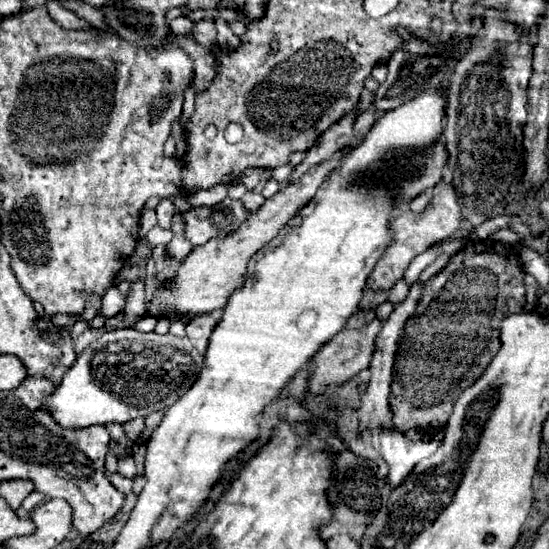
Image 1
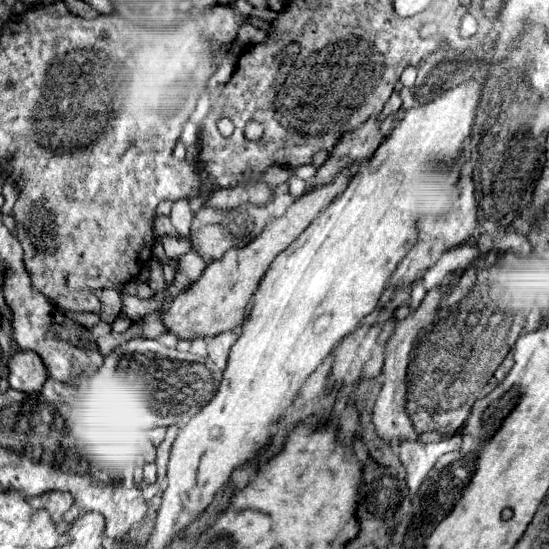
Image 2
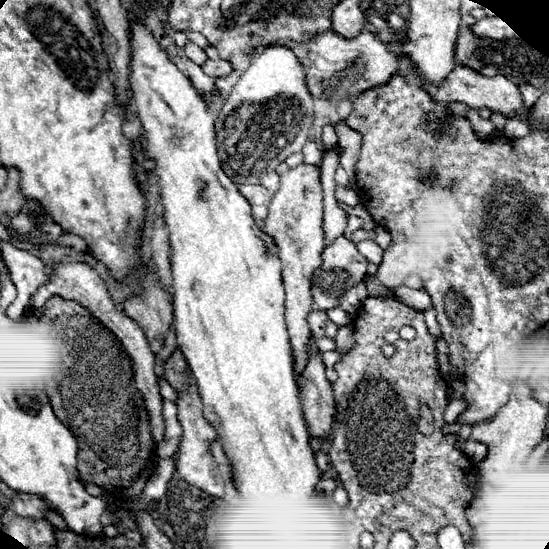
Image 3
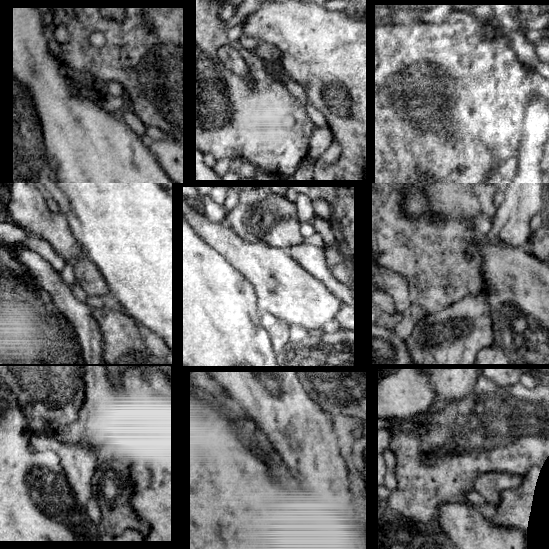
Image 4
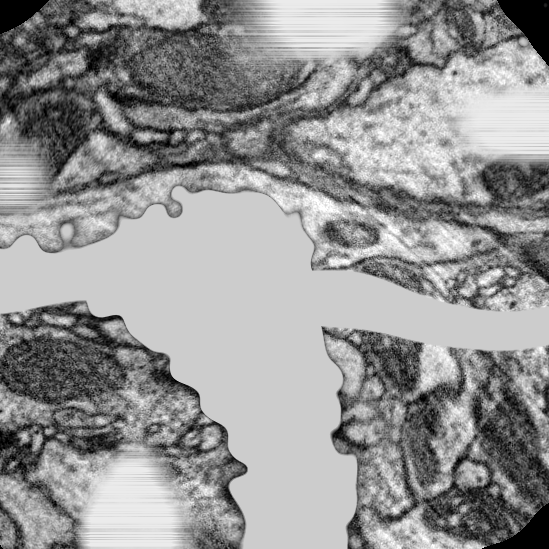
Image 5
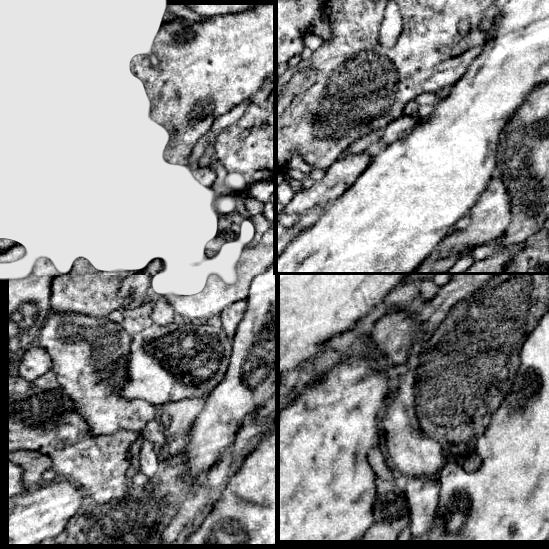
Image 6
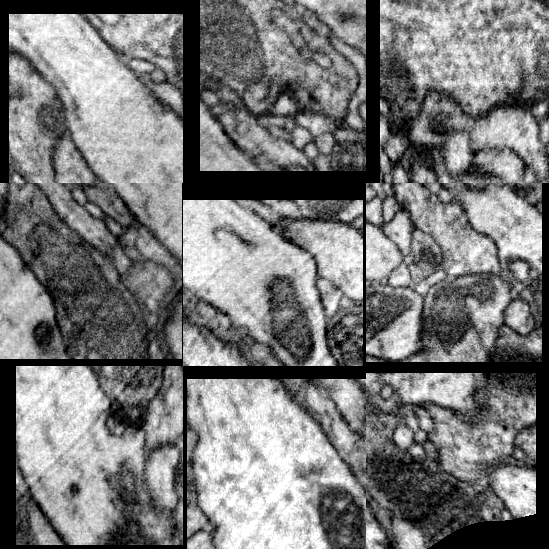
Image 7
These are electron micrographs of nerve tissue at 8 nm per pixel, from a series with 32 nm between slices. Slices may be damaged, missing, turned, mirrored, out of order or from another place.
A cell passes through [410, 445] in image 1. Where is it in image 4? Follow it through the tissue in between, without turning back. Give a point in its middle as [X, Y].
[79, 463]

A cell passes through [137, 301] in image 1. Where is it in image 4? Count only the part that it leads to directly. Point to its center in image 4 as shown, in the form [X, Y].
[346, 317]

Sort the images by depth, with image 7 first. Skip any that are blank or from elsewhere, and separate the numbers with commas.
7, 6, 5, 4, 3, 2, 1

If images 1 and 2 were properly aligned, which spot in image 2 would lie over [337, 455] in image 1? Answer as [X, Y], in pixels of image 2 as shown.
[358, 465]

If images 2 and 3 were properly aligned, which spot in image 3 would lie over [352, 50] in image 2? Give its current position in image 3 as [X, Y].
[396, 473]

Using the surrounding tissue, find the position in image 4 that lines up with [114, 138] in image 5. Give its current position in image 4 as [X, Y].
[25, 224]

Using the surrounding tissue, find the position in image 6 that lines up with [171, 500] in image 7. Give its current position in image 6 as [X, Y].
[416, 534]

